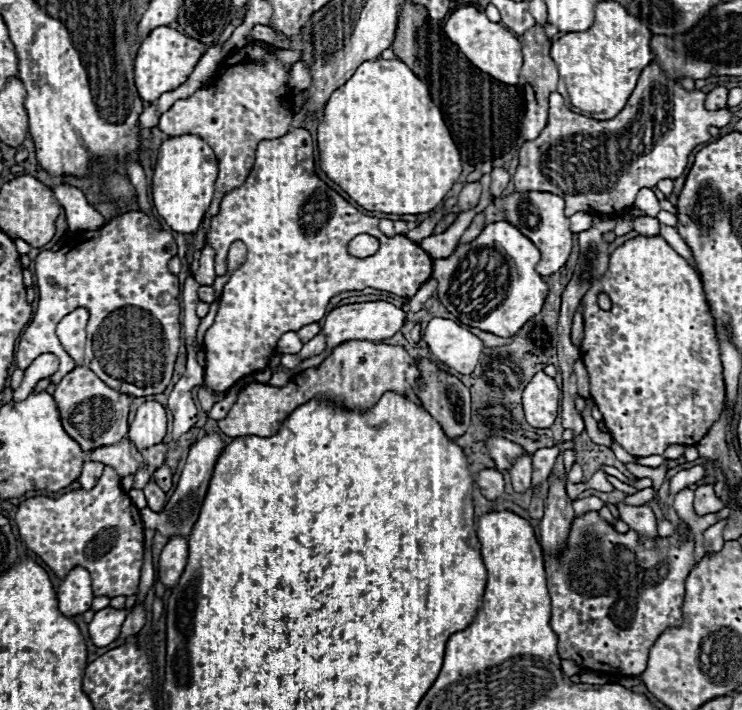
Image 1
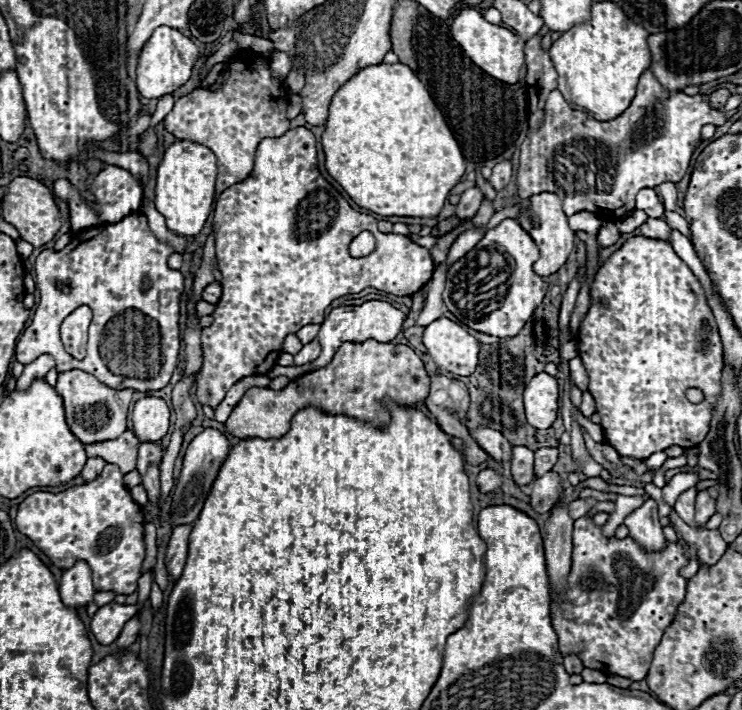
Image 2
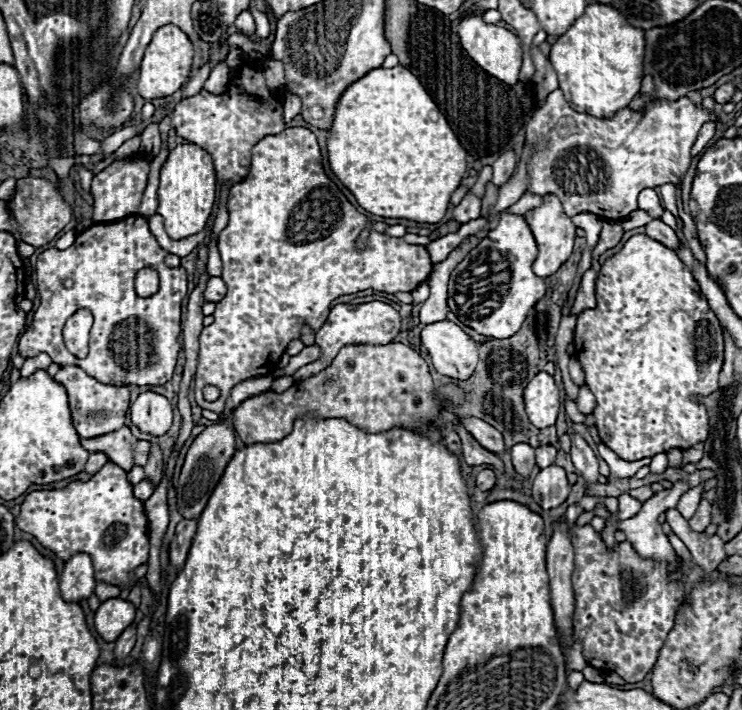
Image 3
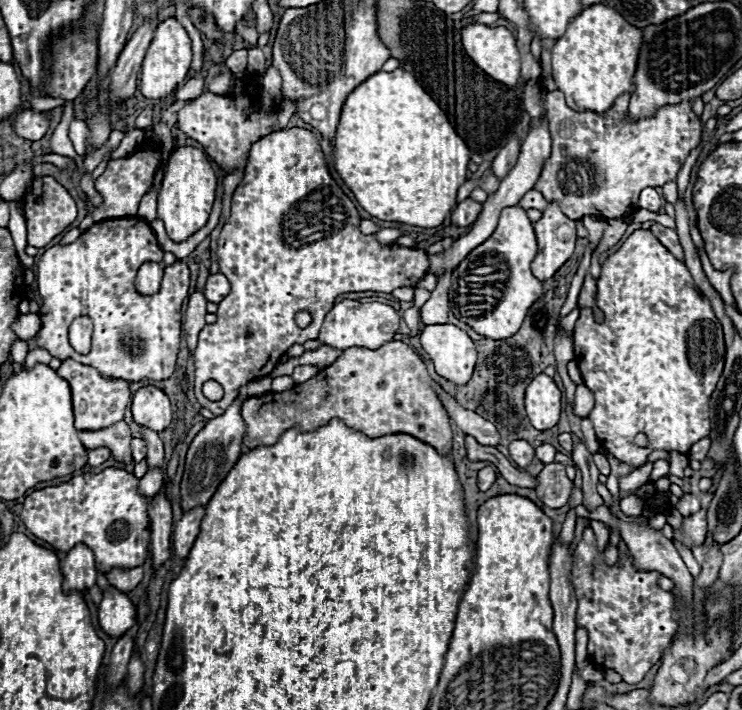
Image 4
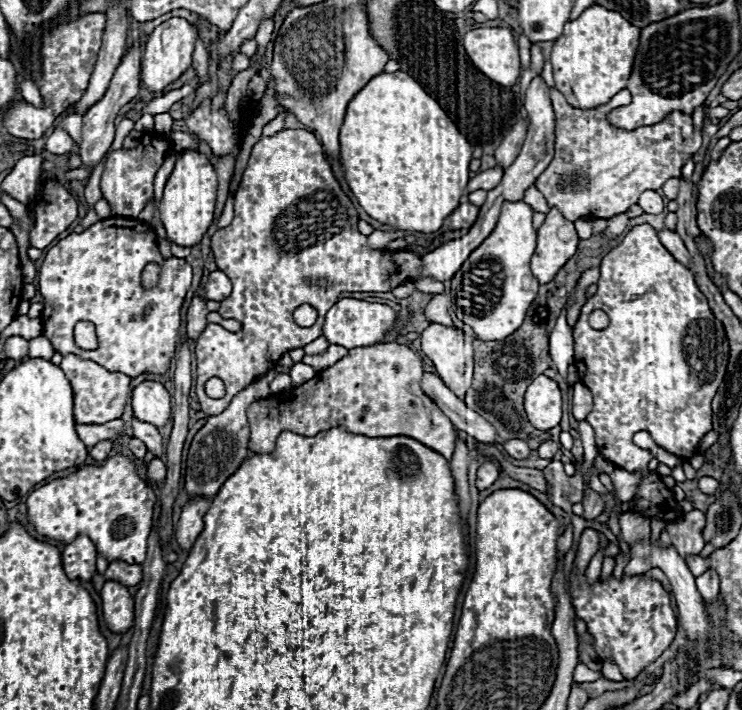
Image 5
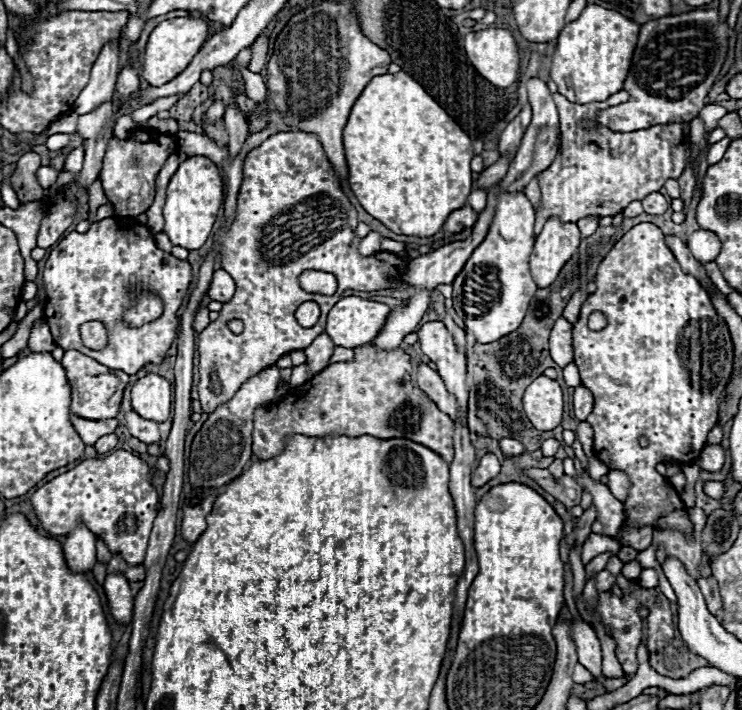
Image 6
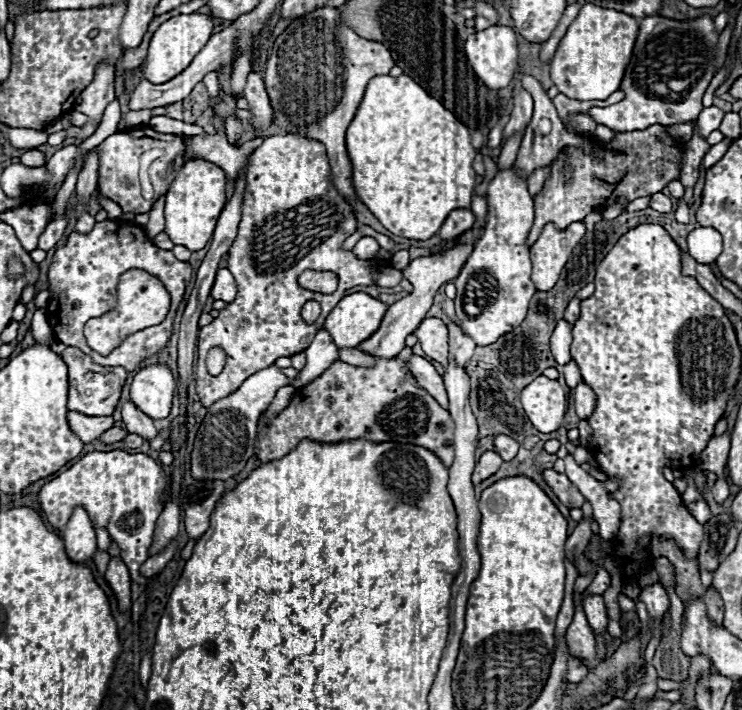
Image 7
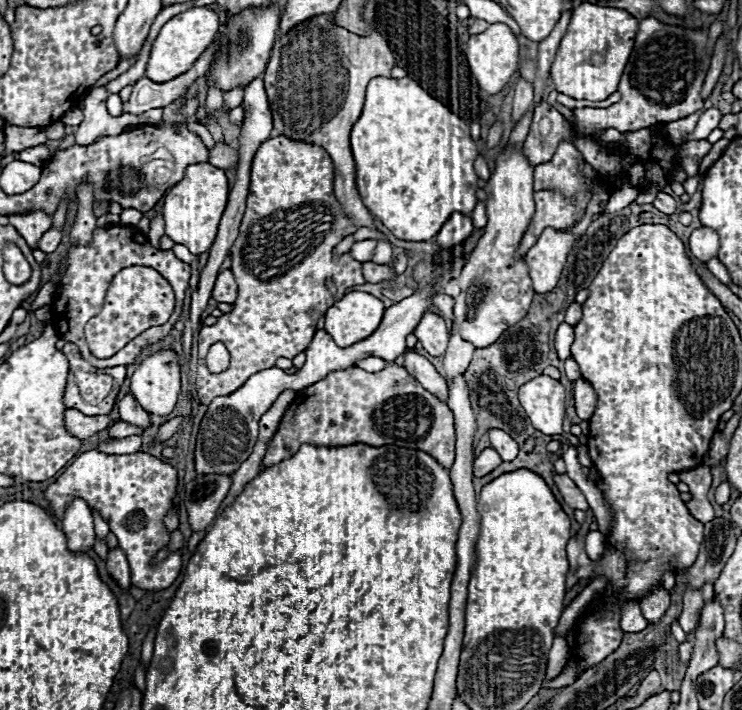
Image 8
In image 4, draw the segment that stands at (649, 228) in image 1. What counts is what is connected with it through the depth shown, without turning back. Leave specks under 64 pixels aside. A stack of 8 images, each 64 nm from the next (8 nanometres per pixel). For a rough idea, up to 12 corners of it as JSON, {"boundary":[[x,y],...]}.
{"boundary":[[652,224],[650,232],[678,258],[684,260],[676,230]]}

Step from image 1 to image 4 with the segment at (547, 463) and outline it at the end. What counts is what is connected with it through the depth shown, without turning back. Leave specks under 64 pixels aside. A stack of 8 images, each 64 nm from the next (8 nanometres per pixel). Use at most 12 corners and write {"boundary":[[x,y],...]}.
{"boundary":[[550,444],[536,448],[536,458],[542,464],[552,464],[556,448]]}

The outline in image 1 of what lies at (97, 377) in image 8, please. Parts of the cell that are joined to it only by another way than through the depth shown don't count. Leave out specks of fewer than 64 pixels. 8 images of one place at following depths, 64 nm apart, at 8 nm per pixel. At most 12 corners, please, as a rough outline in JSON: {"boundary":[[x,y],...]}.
{"boundary":[[78,364],[56,386],[84,452],[118,444],[132,398]]}

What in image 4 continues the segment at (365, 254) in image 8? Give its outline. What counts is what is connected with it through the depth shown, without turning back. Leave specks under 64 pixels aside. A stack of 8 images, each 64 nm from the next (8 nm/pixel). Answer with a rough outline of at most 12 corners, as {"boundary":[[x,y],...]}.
{"boundary":[[382,228],[376,232],[378,242],[390,244],[404,232],[400,228]]}

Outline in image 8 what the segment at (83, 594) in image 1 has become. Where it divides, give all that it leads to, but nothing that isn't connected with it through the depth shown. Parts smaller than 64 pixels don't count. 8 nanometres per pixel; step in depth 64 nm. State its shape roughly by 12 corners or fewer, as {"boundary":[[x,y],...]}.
{"boundary":[[72,500],[62,520],[70,552],[90,552],[96,542],[92,512]]}

